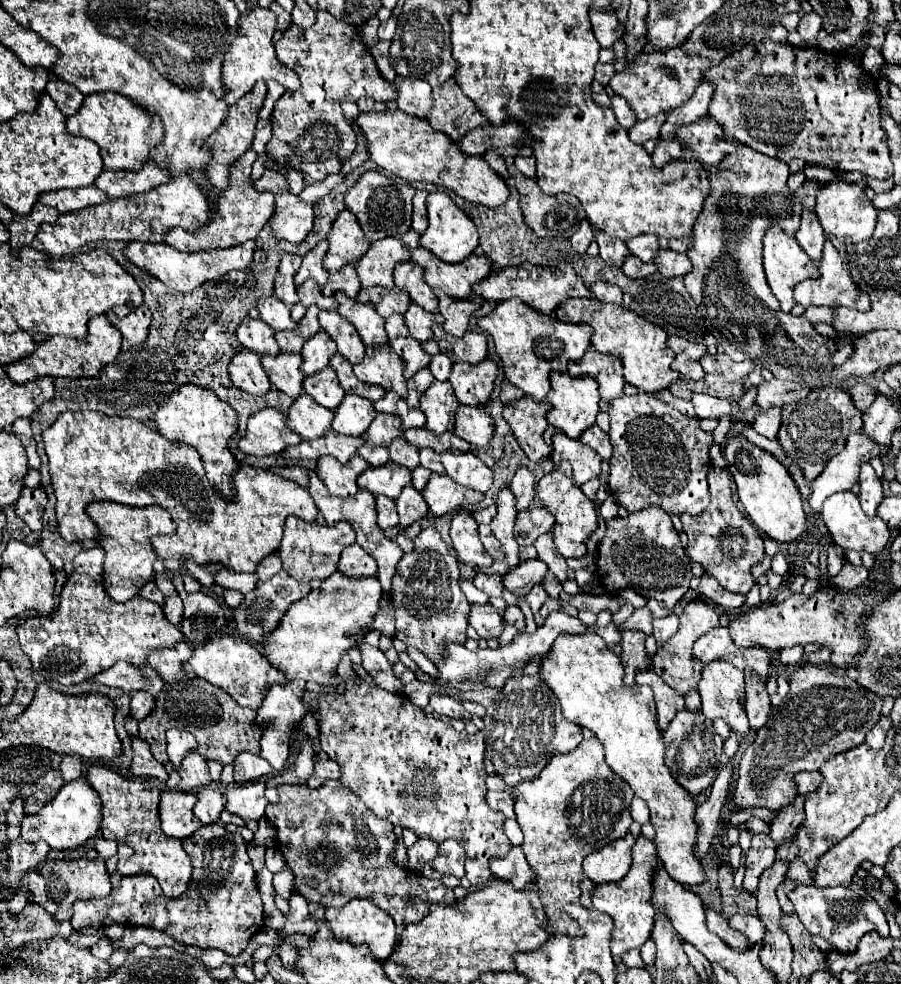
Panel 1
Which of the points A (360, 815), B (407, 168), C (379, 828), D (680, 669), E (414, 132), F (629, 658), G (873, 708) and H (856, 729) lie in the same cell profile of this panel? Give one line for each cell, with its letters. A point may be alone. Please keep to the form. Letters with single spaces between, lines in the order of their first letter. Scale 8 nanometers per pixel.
A C
B E
D
F
G H

